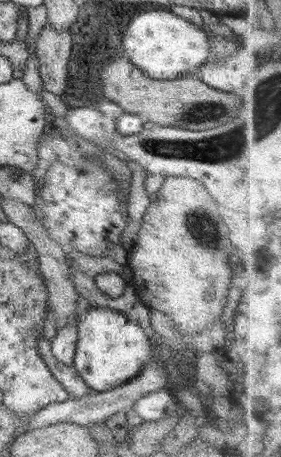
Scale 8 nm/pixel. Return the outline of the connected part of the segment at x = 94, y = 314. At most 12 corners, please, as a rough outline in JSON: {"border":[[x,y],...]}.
{"border":[[127,314],[79,318],[73,368],[106,392],[140,375],[156,351]]}

